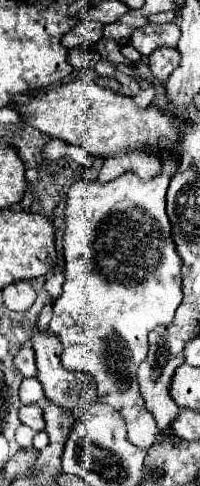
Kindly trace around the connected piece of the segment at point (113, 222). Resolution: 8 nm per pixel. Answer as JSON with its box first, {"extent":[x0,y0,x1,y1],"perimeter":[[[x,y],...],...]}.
{"extent":[49,148,183,450],"perimeter":[[[163,148],[159,150],[159,158],[161,158],[161,172],[153,178],[153,180],[143,180],[133,172],[123,172],[119,178],[109,180],[109,182],[101,182],[101,180],[77,180],[71,184],[69,192],[67,192],[67,208],[65,208],[65,218],[67,218],[67,228],[65,228],[65,242],[63,242],[63,256],[65,256],[65,284],[63,284],[63,294],[61,298],[55,300],[53,304],[53,320],[49,326],[49,332],[55,334],[61,340],[63,346],[63,366],[71,372],[85,372],[91,374],[95,384],[97,384],[97,402],[101,404],[109,404],[113,406],[125,420],[127,424],[127,440],[137,446],[139,450],[149,450],[155,444],[161,442],[171,442],[173,446],[181,444],[183,438],[179,438],[175,432],[165,432],[159,430],[155,424],[153,414],[149,414],[149,410],[143,408],[143,398],[139,394],[139,382],[137,382],[137,366],[143,362],[145,354],[147,354],[147,336],[149,332],[159,326],[159,324],[169,324],[173,320],[173,314],[181,302],[181,258],[177,258],[177,252],[173,250],[173,238],[171,238],[171,226],[169,226],[169,218],[165,214],[165,194],[169,188],[169,180],[171,176],[179,170],[181,166],[181,154],[177,150],[169,150]]]}

